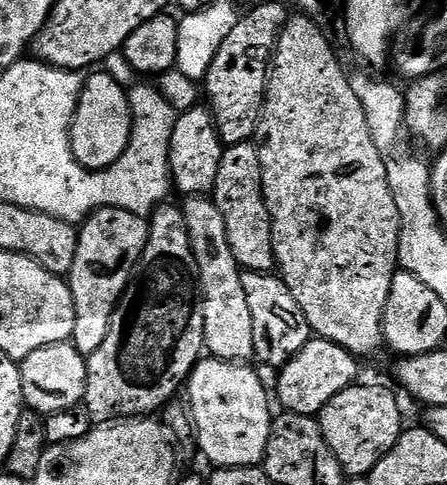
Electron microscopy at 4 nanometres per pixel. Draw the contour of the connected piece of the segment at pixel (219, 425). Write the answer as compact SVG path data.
M209 356L207 359L201 359L195 367L192 368L192 373L188 377L186 382L186 390L188 389L188 405L187 408L190 410L190 425L194 430L194 437L196 433L196 441L200 444L200 449L204 452L204 457L209 461L209 466L225 469L226 467L250 467L251 465L260 465L264 460L264 452L266 451L266 443L270 439L270 427L274 420L274 412L268 406L268 397L270 401L270 393L264 390L264 385L260 382L260 377L255 373L254 370L248 369L247 364L237 363L234 361L220 361L217 357Z

